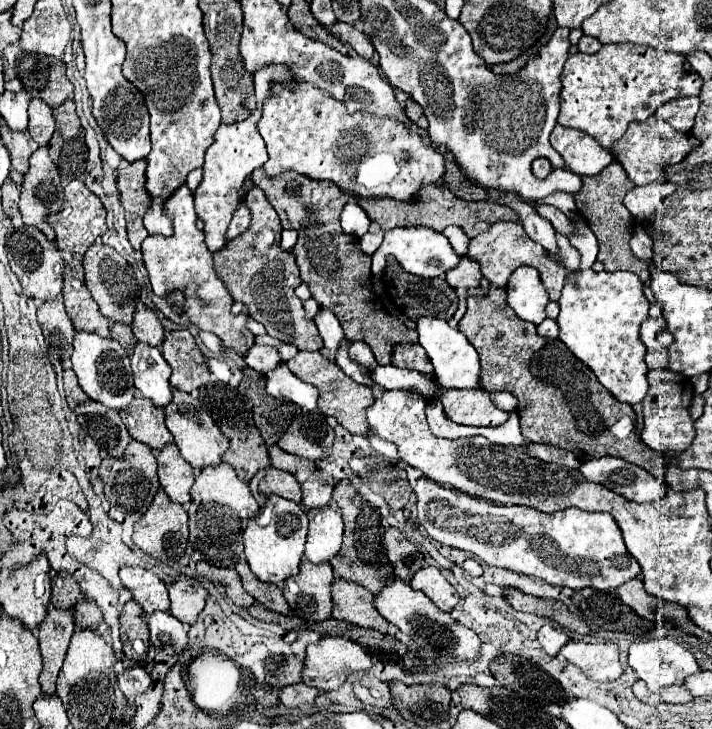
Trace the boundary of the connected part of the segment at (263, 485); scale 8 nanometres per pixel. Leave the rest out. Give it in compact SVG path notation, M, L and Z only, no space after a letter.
M268 467L264 471L258 471L252 481L248 483L254 499L262 507L266 503L268 495L280 495L284 499L290 499L294 503L302 503L302 489L296 477L288 471L280 471L274 467Z

